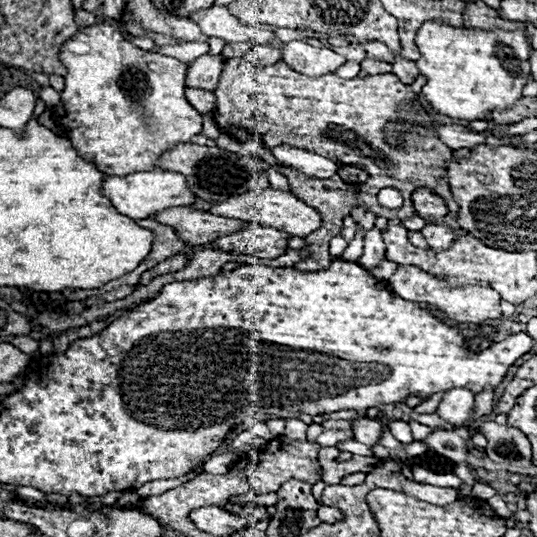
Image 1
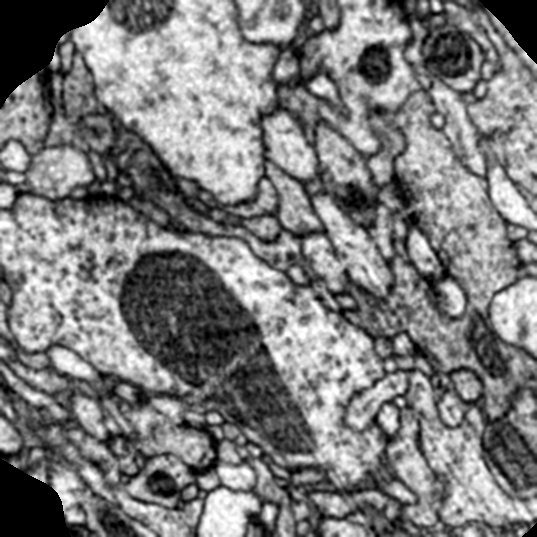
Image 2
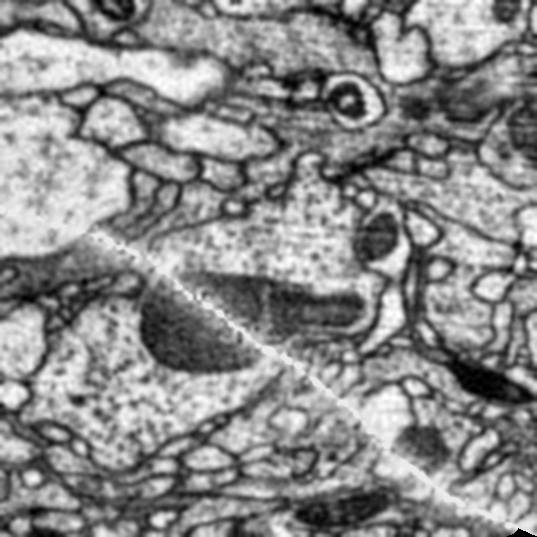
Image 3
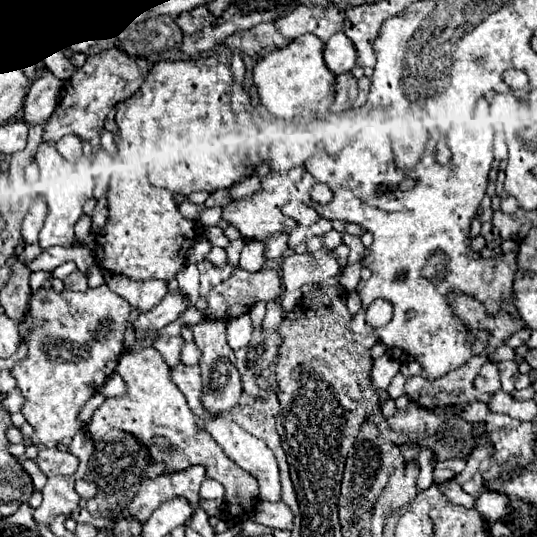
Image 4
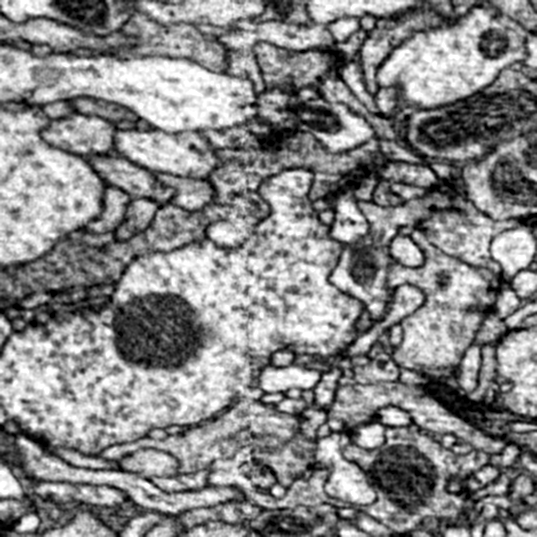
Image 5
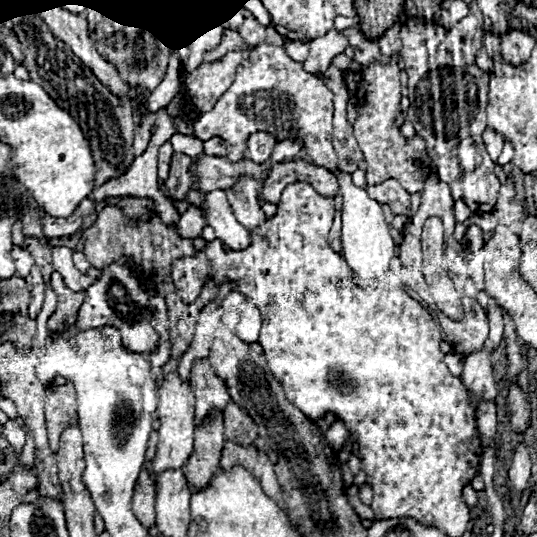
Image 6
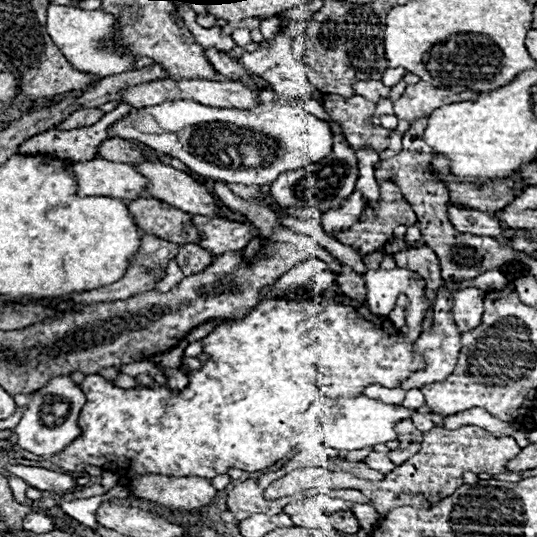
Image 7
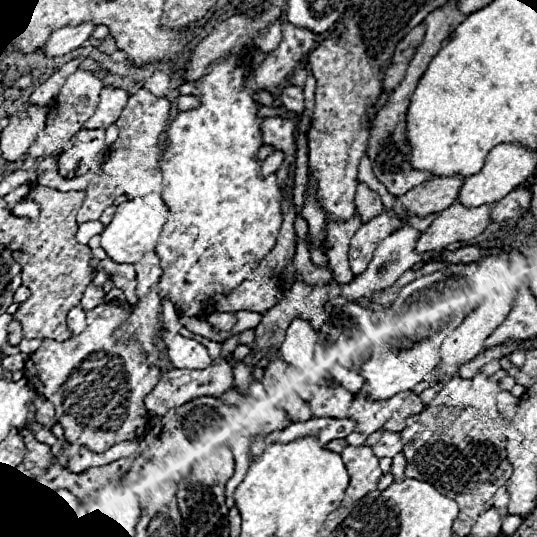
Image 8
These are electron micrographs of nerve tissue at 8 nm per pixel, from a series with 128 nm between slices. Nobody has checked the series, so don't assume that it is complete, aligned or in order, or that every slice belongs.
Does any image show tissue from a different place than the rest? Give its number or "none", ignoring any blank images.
4

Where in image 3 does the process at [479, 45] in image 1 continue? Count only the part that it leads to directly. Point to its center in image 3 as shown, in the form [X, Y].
[464, 25]

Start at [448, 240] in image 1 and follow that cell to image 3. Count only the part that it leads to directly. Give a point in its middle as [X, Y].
[437, 168]

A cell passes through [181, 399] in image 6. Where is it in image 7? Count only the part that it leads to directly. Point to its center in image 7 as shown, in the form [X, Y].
[164, 183]

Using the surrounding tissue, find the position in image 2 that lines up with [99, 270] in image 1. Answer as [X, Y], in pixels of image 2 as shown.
[208, 180]

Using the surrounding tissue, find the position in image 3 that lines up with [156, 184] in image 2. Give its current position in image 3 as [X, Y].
[94, 264]

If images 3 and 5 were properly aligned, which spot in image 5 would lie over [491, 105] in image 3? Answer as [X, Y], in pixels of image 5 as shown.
[477, 132]

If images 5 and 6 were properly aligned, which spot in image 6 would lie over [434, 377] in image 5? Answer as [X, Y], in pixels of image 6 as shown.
[341, 93]

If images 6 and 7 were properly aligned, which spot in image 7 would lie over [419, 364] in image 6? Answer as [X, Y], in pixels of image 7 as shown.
[229, 449]

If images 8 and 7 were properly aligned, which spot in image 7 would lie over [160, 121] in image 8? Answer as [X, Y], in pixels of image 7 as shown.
[250, 474]

